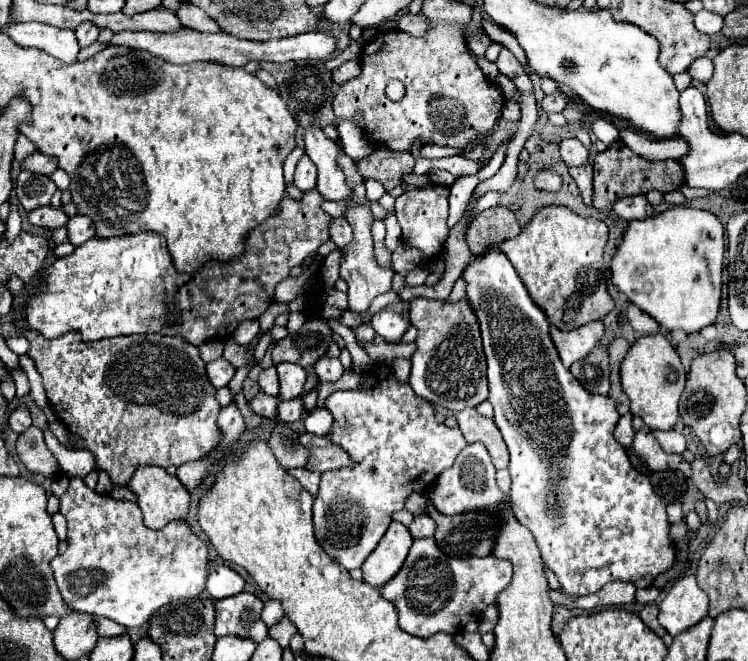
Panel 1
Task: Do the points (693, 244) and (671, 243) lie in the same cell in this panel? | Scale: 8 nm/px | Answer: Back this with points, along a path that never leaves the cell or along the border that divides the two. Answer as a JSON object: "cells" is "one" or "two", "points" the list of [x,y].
{"cells":"one","points":[[684,240]]}

